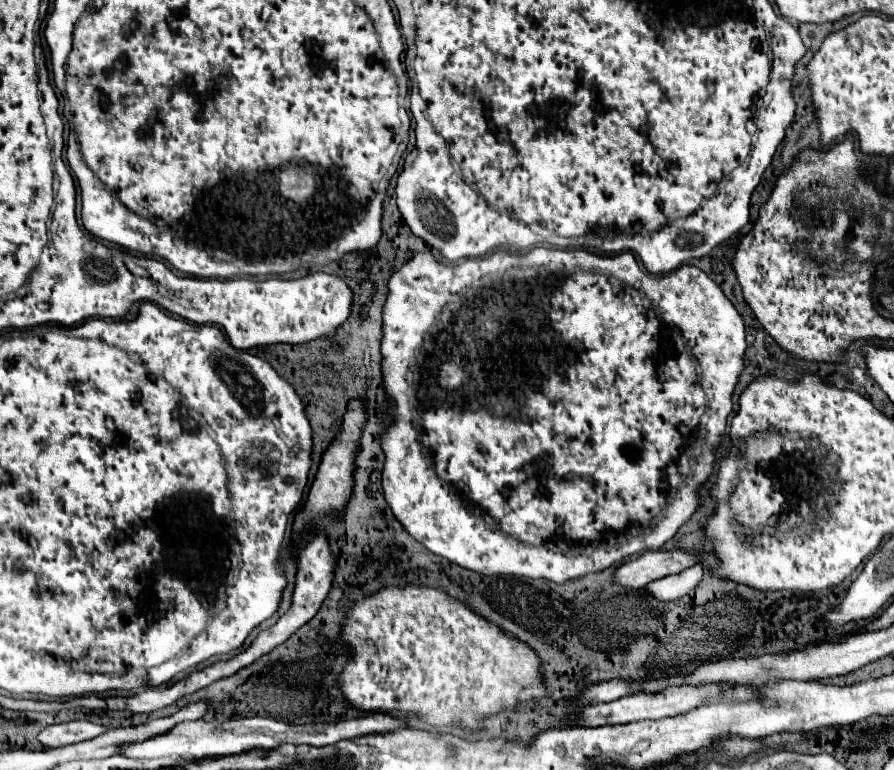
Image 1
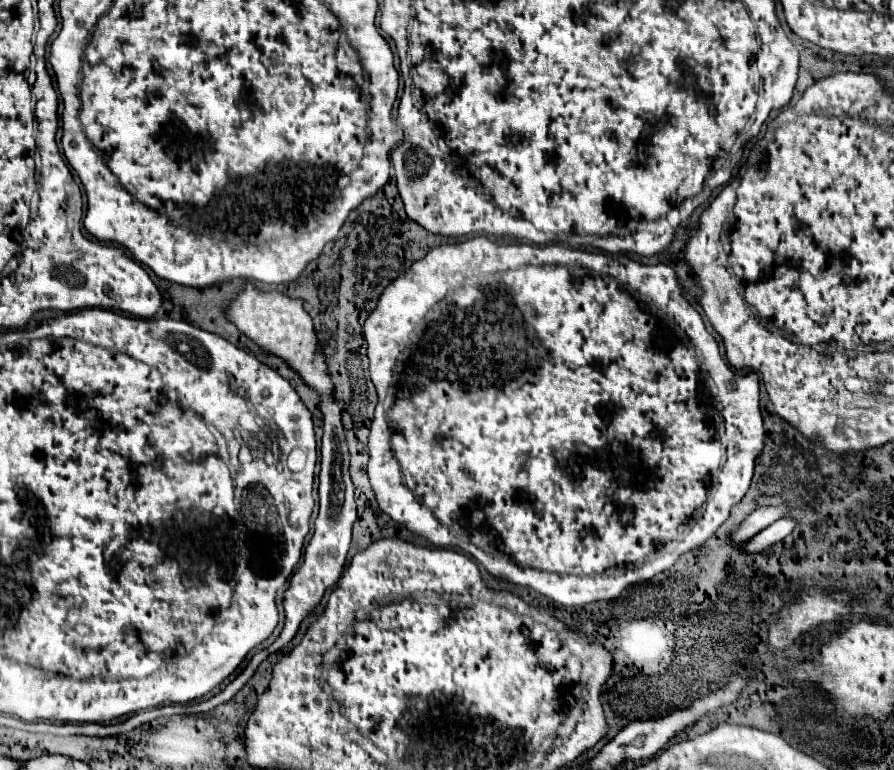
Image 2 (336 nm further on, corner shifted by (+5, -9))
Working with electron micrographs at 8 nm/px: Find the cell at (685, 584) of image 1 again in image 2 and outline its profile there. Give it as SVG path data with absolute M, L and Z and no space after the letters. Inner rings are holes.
M778 519L772 525L768 525L766 529L762 529L758 535L754 535L750 541L746 541L744 545L740 545L740 553L744 555L752 555L752 553L762 553L764 549L768 549L770 545L778 543L780 539L784 539L788 533L792 533L794 529L794 521L792 519Z

